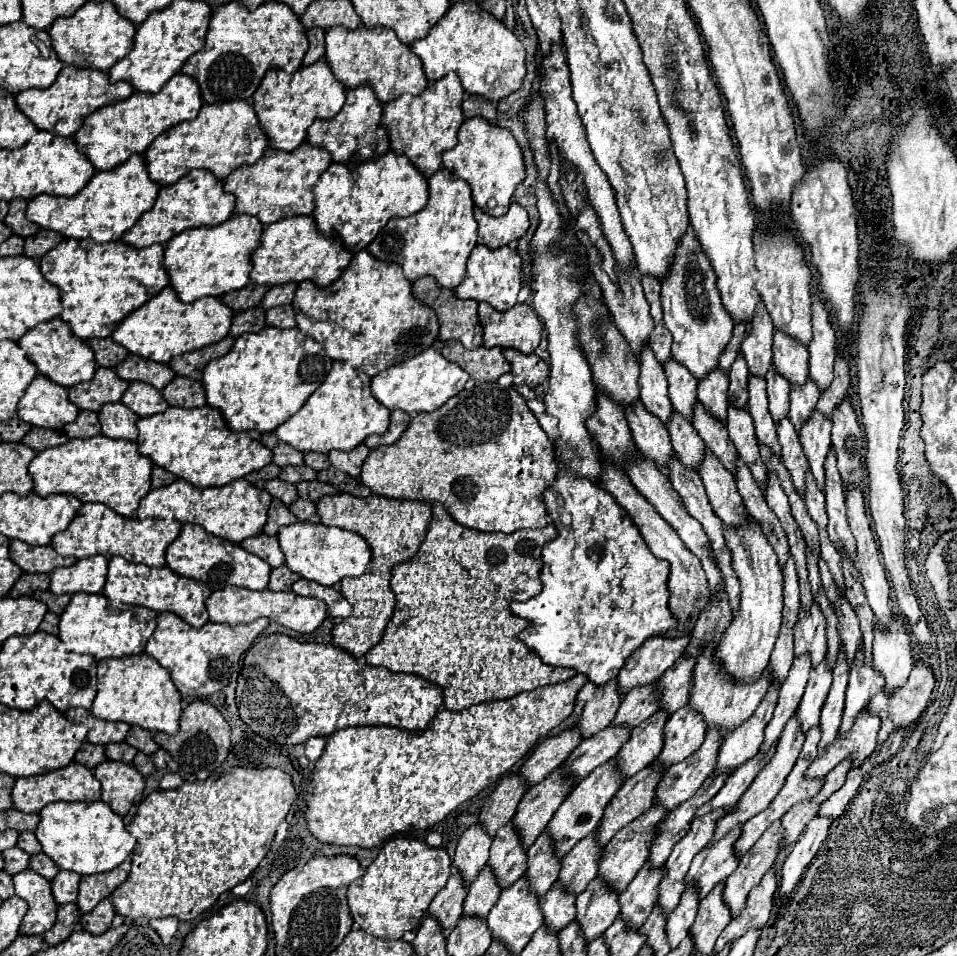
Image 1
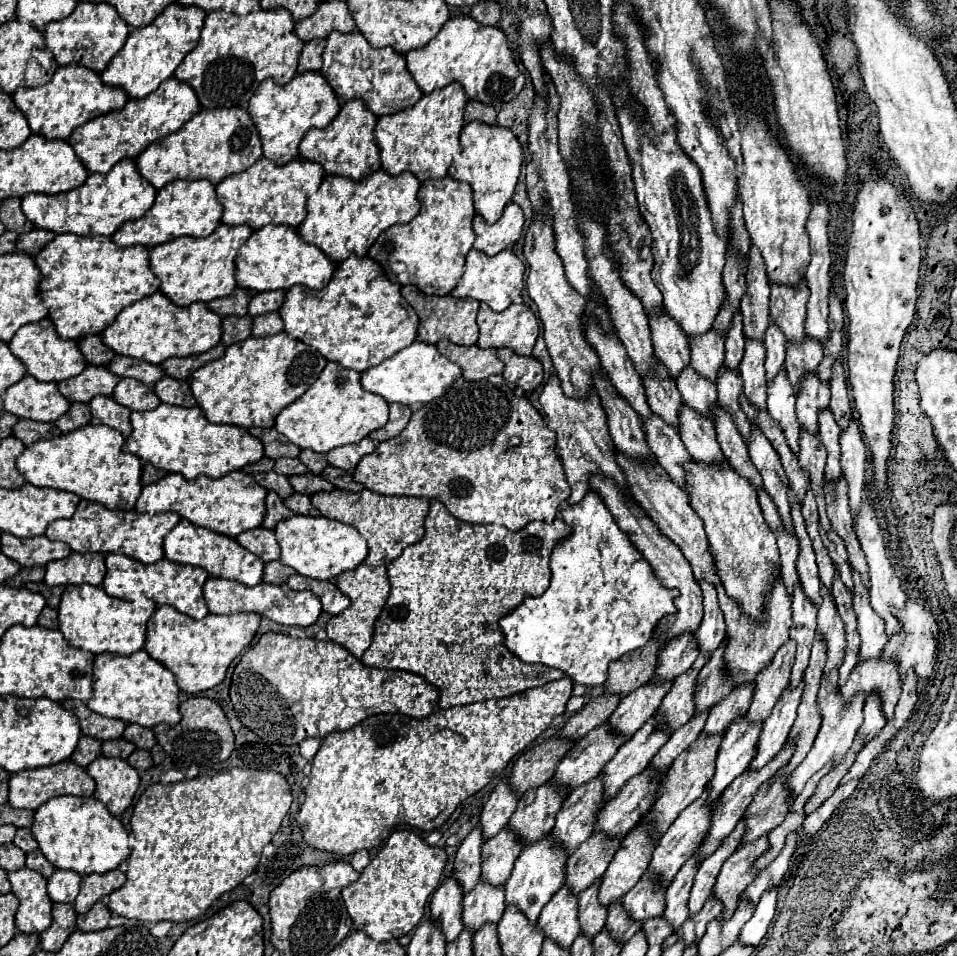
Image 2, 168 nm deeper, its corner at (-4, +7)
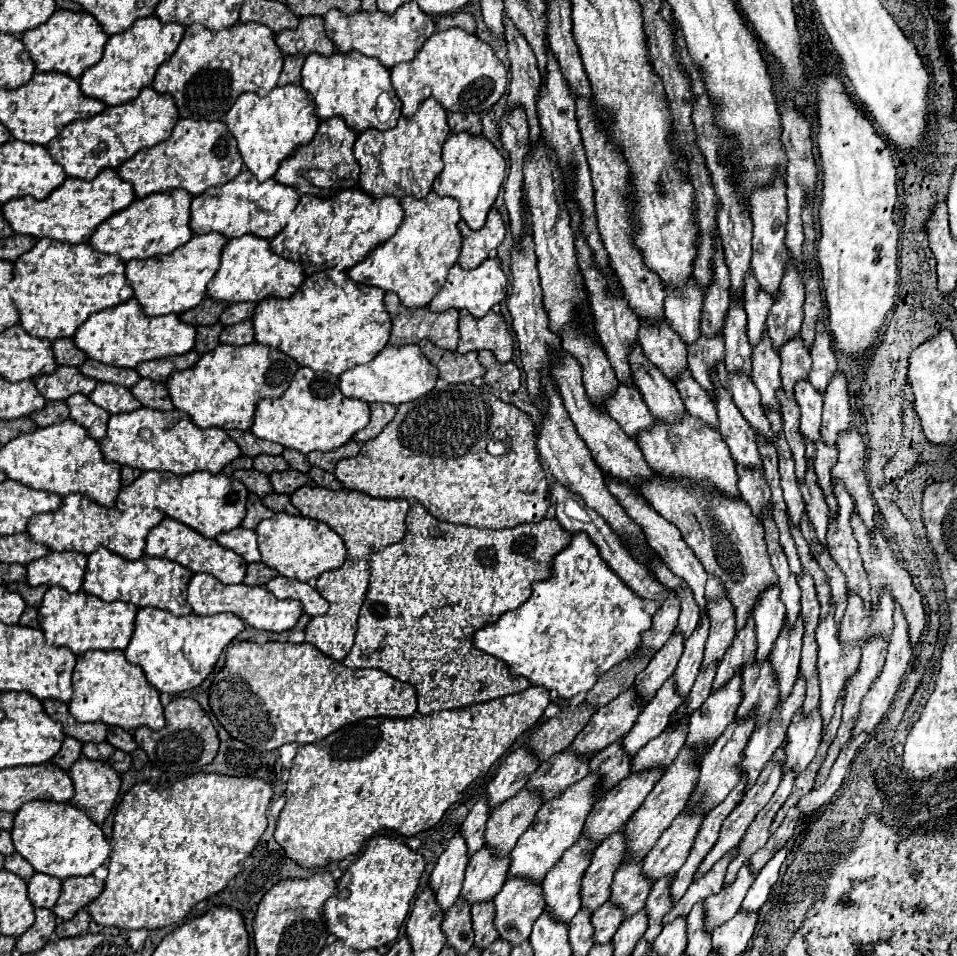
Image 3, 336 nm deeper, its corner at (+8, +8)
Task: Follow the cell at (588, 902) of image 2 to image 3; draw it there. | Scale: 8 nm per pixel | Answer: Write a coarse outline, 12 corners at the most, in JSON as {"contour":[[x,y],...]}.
{"contour":[[624,826],[592,856],[582,878],[582,906],[596,910],[610,898],[624,860]]}

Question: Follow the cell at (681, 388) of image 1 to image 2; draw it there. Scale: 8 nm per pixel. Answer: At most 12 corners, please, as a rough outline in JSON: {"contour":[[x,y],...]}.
{"contour":[[666,313],[650,319],[656,359],[678,379],[690,343]]}

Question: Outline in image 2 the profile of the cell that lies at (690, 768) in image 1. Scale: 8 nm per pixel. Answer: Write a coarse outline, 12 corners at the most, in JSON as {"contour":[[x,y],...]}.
{"contour":[[734,689],[712,713],[702,733],[710,737],[726,733],[744,715],[750,699],[748,689]]}

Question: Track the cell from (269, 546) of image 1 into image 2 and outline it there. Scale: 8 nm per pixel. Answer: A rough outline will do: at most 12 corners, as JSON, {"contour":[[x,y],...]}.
{"contour":[[256,527],[236,541],[264,561],[280,559],[274,531]]}

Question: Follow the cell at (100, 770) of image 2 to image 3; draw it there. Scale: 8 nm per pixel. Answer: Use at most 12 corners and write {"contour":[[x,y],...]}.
{"contour":[[80,758],[68,776],[70,804],[102,824],[118,798],[108,762]]}

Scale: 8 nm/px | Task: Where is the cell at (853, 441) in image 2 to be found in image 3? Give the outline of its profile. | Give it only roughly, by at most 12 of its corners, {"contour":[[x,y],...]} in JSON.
{"contour":[[836,370],[824,390],[822,436],[836,444],[850,426],[846,376]]}

